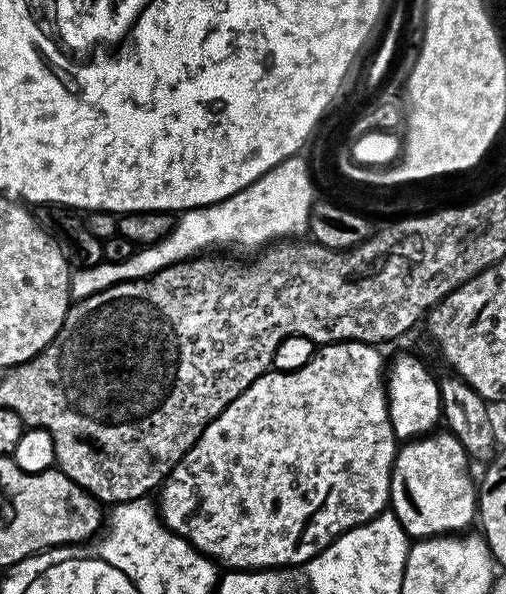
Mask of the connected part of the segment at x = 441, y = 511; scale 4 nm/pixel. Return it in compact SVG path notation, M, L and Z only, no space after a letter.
M432 432L414 440L407 440L398 447L395 464L391 468L389 479L389 510L403 526L408 539L422 540L436 536L451 536L463 532L471 521L477 518L477 486L471 483L471 474L467 471L469 456L462 445L450 432Z

